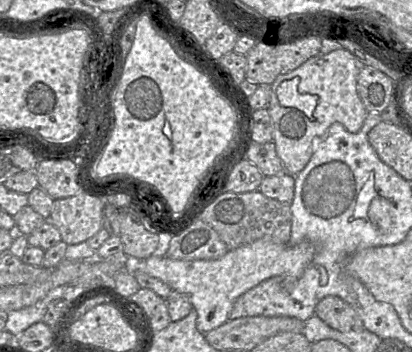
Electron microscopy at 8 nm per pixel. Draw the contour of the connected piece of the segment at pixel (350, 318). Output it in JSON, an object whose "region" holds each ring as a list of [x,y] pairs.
{"region":[[[338,296],[324,297],[315,307],[315,315],[340,332],[356,332],[364,328],[353,307]]]}

